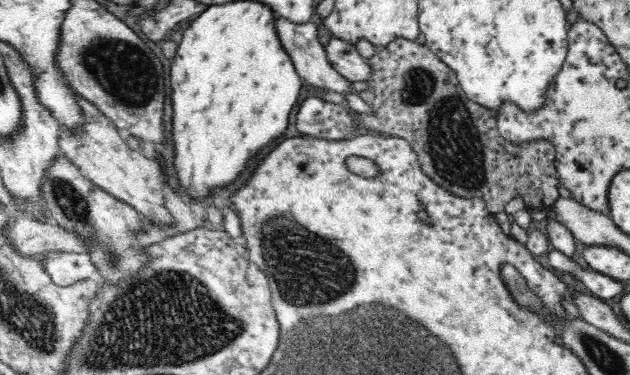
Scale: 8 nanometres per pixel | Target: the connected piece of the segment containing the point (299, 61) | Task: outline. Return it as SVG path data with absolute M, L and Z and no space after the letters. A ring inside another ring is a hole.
M283 17L274 18L274 29L276 30L279 42L290 56L291 62L302 80L312 86L318 86L319 90L335 90L335 92L352 91L349 87L349 80L341 76L327 60L324 46L319 43L317 28L312 23L295 24Z

